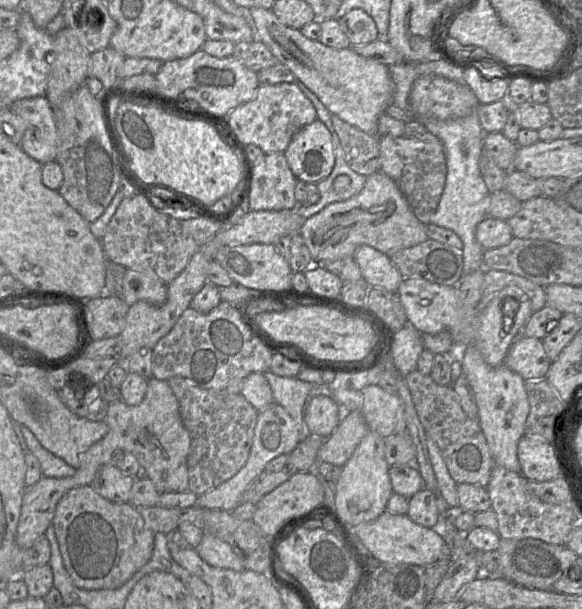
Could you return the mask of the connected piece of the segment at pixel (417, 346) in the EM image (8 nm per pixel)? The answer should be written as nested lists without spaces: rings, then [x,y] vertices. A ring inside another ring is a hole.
[[[409,321],[394,332],[390,356],[396,371],[403,377],[417,369],[417,361],[424,350],[422,333]]]

